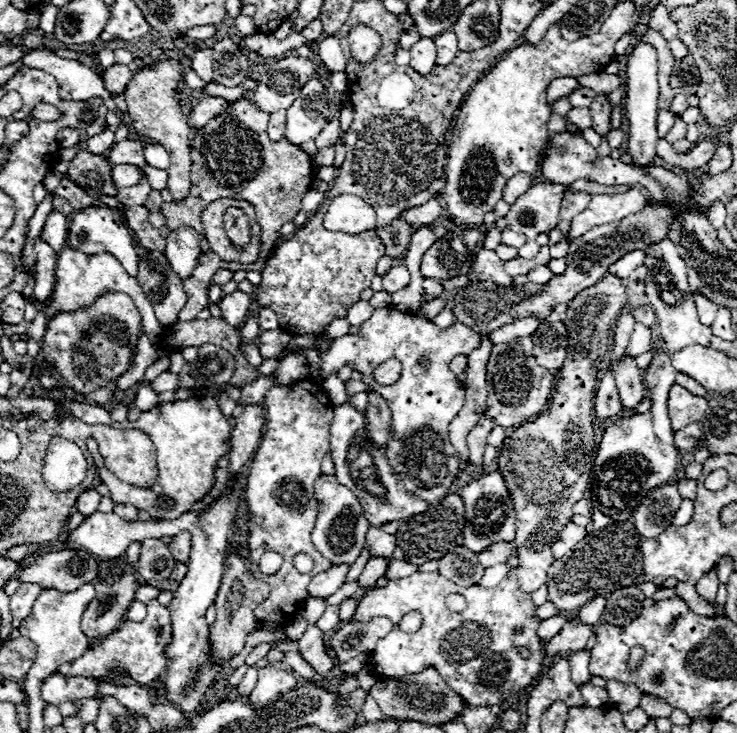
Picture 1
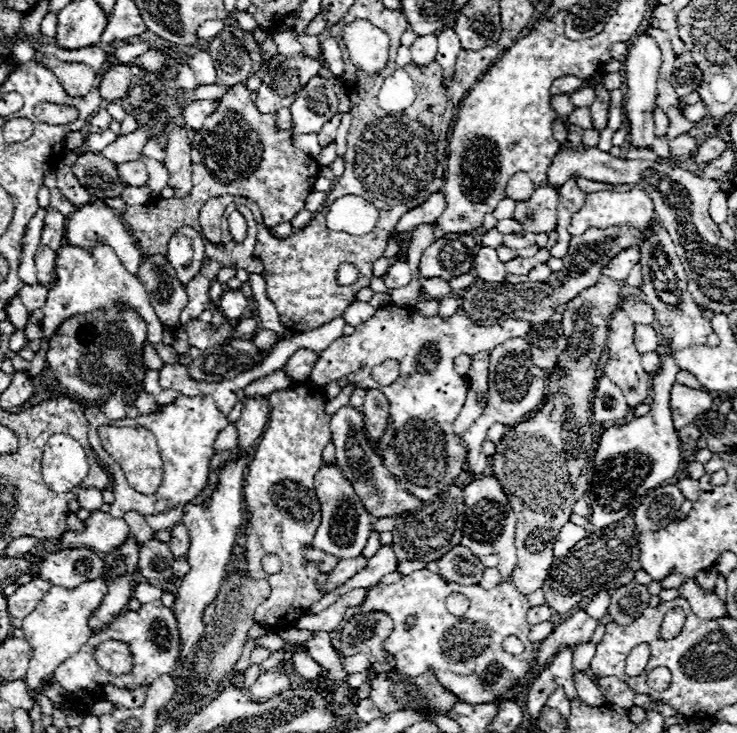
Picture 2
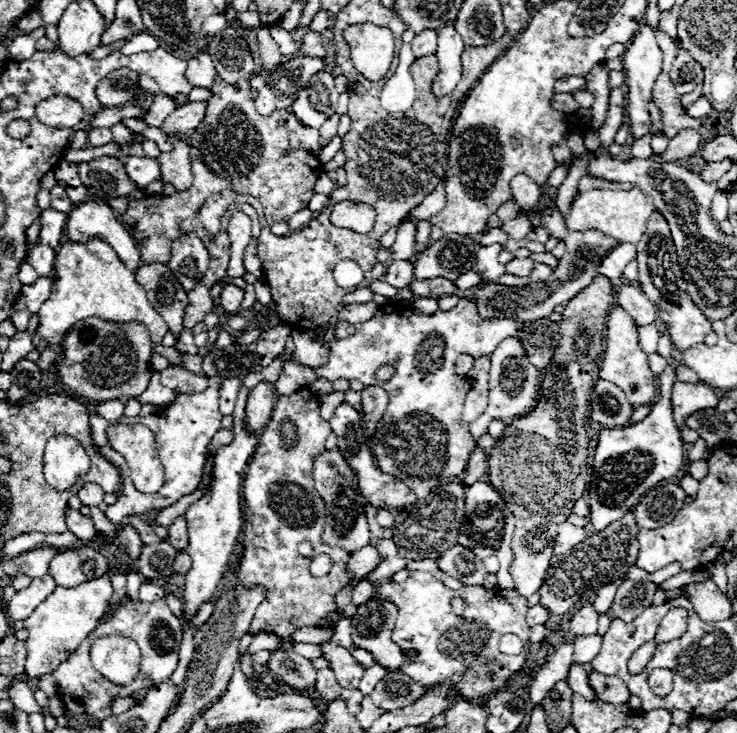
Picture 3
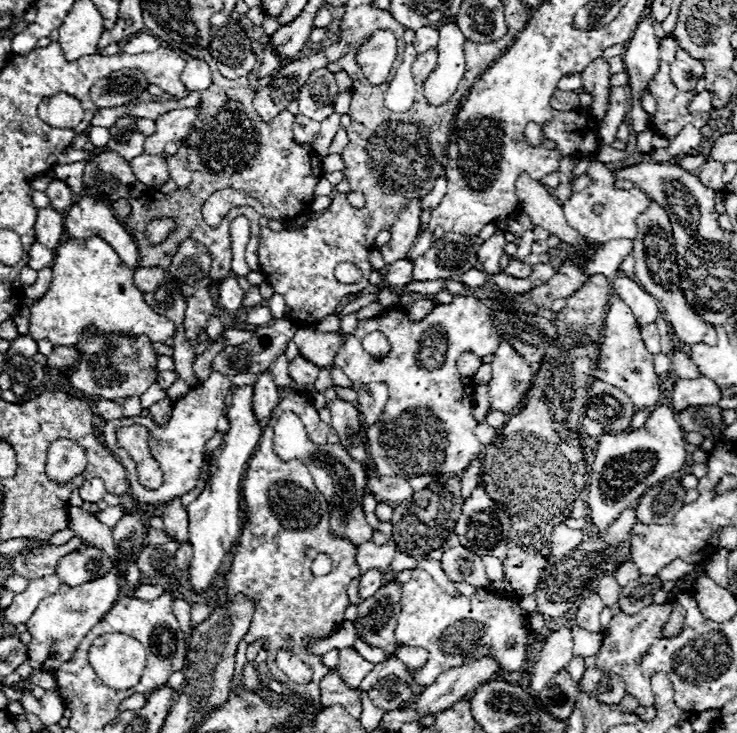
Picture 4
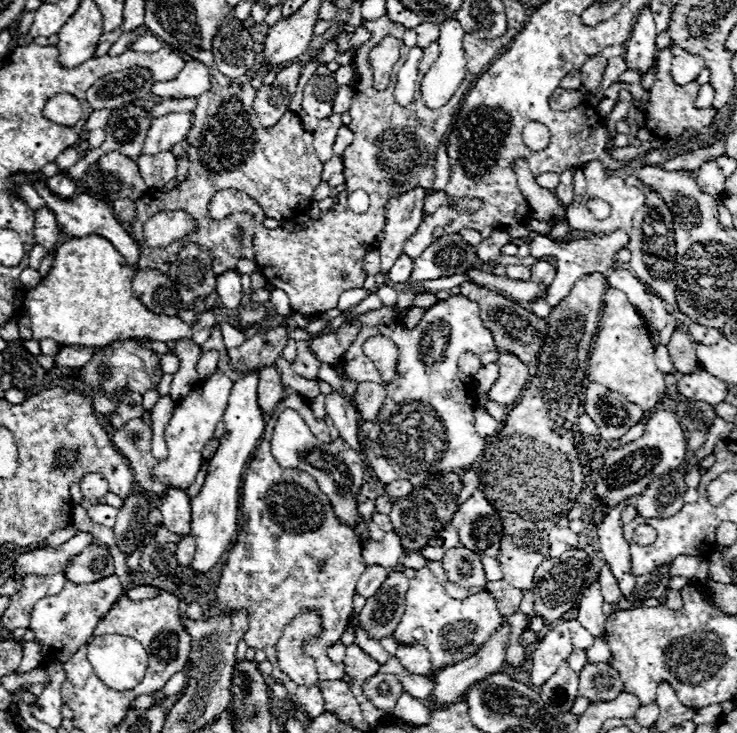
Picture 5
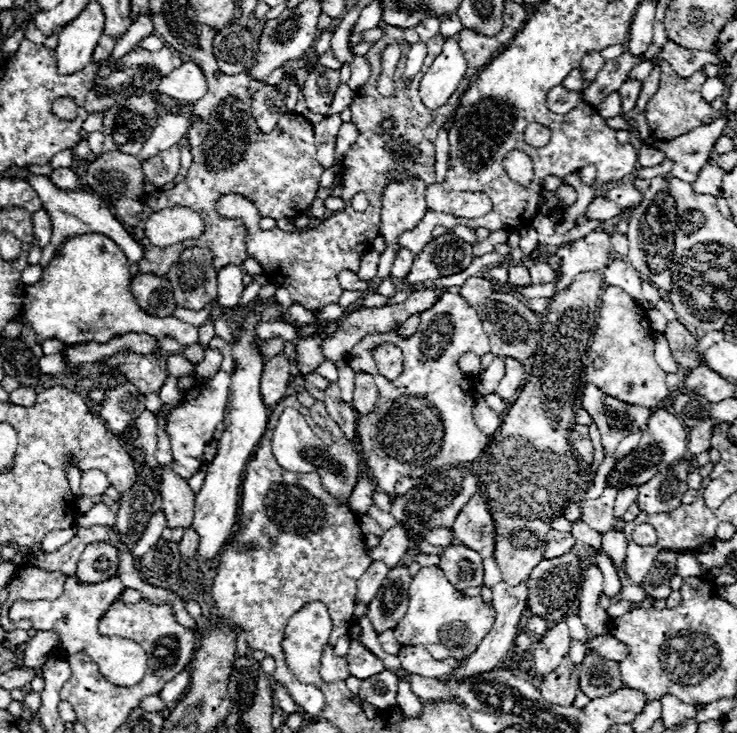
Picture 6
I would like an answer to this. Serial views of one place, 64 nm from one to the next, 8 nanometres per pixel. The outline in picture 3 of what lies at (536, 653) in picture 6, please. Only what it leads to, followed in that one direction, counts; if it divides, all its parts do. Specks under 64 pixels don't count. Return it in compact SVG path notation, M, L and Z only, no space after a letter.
M560 642L554 652L548 656L546 664L540 666L540 670L534 674L532 686L530 686L530 702L532 708L540 706L544 696L548 696L548 692L554 688L556 682L566 680L570 666L574 664L572 660L572 642Z

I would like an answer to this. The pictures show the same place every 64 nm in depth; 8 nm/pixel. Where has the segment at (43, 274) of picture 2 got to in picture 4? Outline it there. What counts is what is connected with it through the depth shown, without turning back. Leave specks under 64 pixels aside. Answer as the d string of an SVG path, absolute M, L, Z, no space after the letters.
M34 244L32 248L30 248L30 252L28 252L28 266L32 268L32 270L42 270L42 268L46 268L46 266L52 266L54 264L54 250L50 250L50 248L44 248L42 244Z

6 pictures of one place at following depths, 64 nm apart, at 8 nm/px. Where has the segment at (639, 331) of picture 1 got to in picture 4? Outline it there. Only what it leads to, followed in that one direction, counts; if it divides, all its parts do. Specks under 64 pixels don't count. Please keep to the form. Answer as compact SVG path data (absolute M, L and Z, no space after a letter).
M656 324L642 326L640 332L642 332L642 340L644 340L648 352L658 354L658 352L660 352L660 336L658 336L658 330L656 330Z

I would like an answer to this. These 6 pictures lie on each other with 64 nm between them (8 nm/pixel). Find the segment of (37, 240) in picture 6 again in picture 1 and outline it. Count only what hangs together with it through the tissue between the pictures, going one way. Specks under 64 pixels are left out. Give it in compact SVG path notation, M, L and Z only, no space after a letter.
M50 212L46 218L44 230L42 230L42 240L50 244L58 254L66 248L68 240L68 218L62 212Z

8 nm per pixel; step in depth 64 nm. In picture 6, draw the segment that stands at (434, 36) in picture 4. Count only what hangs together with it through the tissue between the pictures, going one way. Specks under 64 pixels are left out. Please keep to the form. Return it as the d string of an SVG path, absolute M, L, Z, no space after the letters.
M426 18L416 26L416 32L420 36L420 42L428 42L432 36L436 36L440 32L440 20L438 18Z

